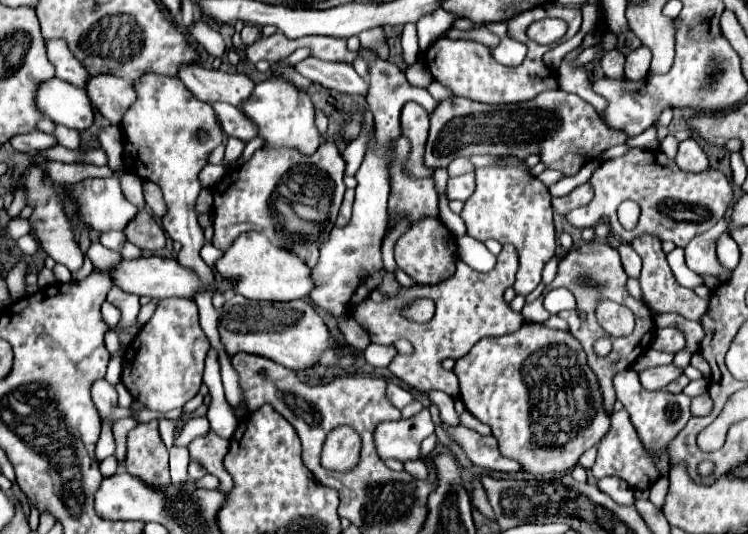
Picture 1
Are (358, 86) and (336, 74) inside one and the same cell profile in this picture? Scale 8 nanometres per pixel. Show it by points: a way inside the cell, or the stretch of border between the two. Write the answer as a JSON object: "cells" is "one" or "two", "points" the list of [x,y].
{"cells":"one","points":[[346,87]]}

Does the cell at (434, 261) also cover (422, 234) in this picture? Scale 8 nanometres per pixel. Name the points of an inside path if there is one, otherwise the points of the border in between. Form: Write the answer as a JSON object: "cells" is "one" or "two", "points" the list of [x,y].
{"cells":"one","points":[[431,248]]}

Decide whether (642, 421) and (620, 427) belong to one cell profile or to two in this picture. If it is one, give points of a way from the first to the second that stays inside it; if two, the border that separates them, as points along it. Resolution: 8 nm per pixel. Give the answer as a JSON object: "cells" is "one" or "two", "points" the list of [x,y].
{"cells":"two","points":[[624,410],[629,413],[630,422],[633,424],[646,454],[649,454],[650,458],[654,458],[658,478]]}

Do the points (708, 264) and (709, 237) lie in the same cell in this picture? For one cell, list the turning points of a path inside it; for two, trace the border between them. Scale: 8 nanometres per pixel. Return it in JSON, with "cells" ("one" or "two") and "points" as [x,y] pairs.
{"cells":"one","points":[[711,251]]}

